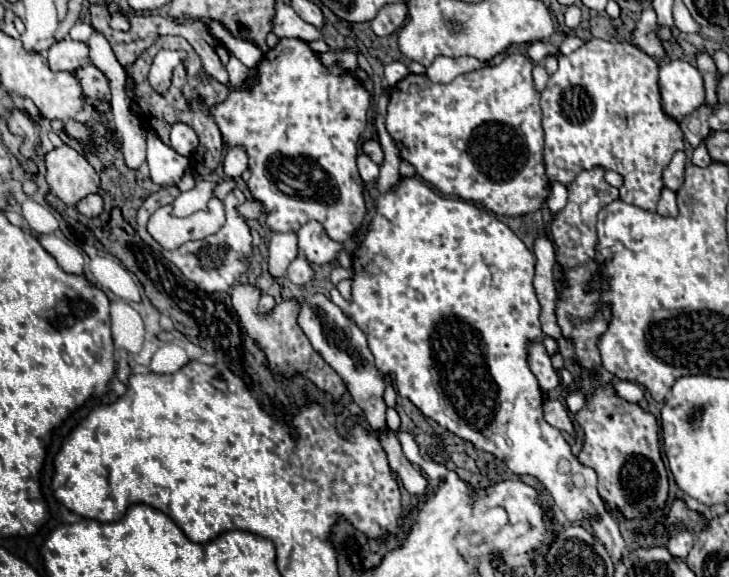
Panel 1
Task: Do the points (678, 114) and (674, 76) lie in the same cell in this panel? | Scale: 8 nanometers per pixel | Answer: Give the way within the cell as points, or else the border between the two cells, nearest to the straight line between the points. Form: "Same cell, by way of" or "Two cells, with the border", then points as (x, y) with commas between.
Same cell, by way of (684, 107), (671, 86)

